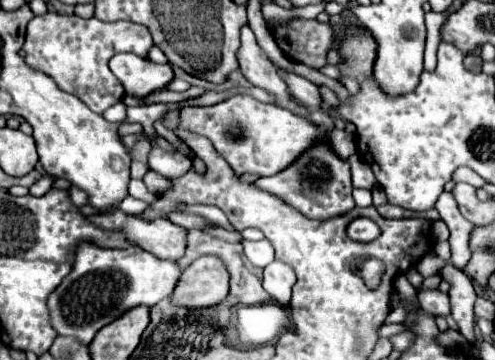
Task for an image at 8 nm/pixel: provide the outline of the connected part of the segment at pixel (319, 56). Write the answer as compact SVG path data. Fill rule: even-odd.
M291 20L285 26L273 26L271 32L277 46L289 60L311 68L321 68L327 64L325 54L335 42L333 28L317 20Z

